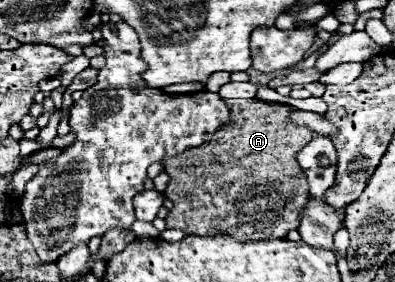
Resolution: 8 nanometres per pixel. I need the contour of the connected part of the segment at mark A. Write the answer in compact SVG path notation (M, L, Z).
M259 98L225 100L225 104L231 112L231 120L213 134L211 142L189 148L171 160L163 160L163 168L171 178L165 196L173 200L173 208L165 218L167 228L179 228L195 236L229 234L239 242L287 238L289 230L299 228L299 212L309 200L309 184L295 156L299 148L313 140L313 132L307 126L291 122L289 114L295 108L289 104L273 104Z

